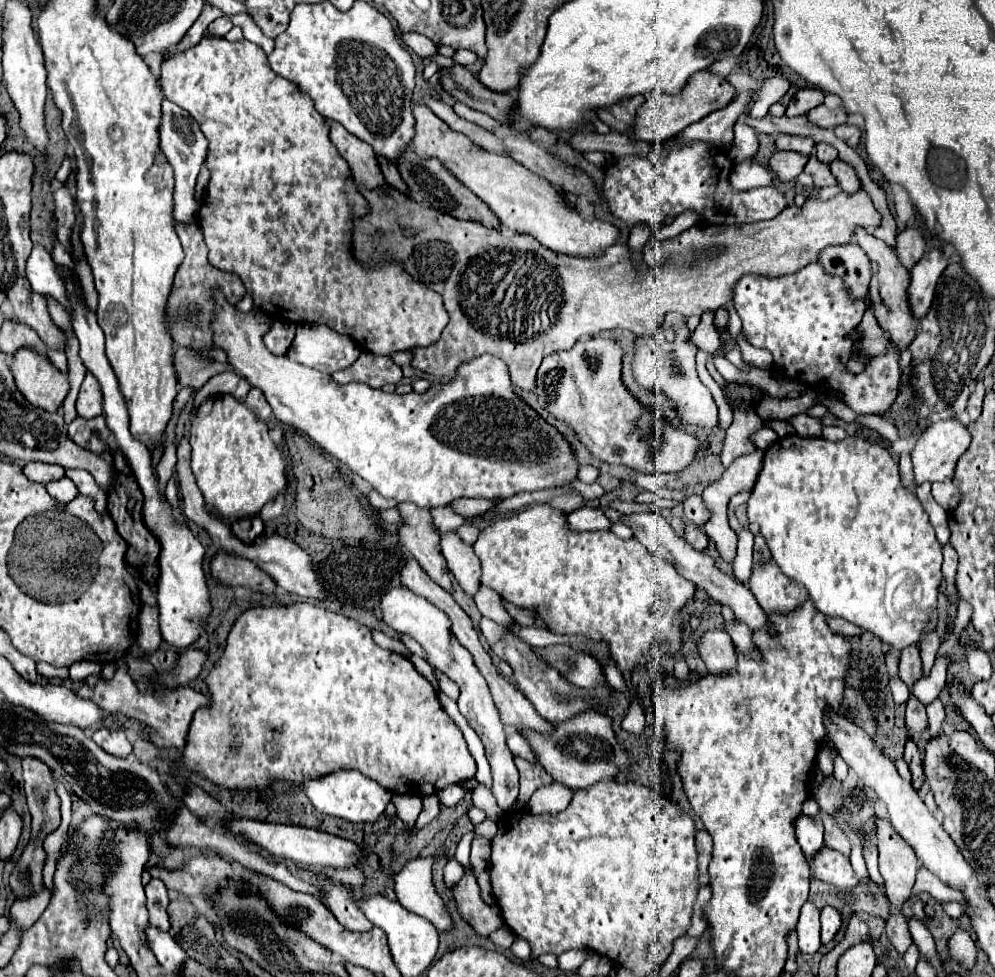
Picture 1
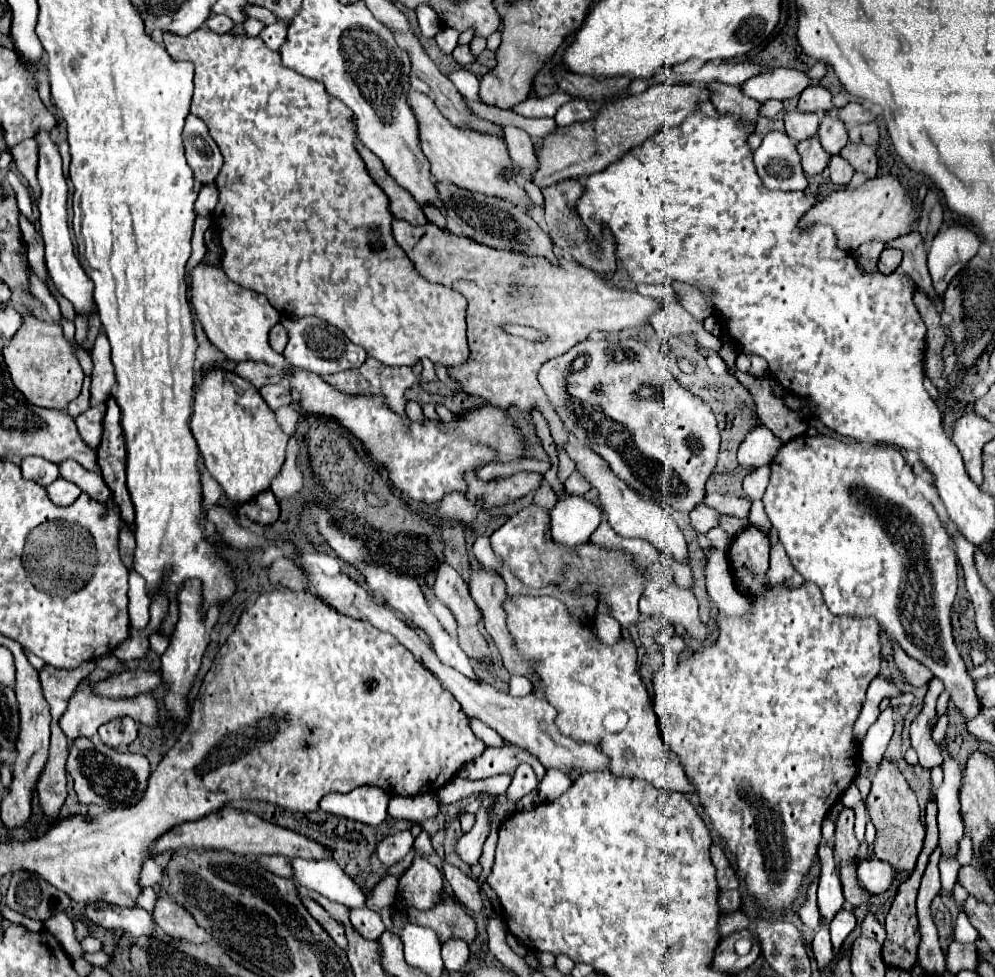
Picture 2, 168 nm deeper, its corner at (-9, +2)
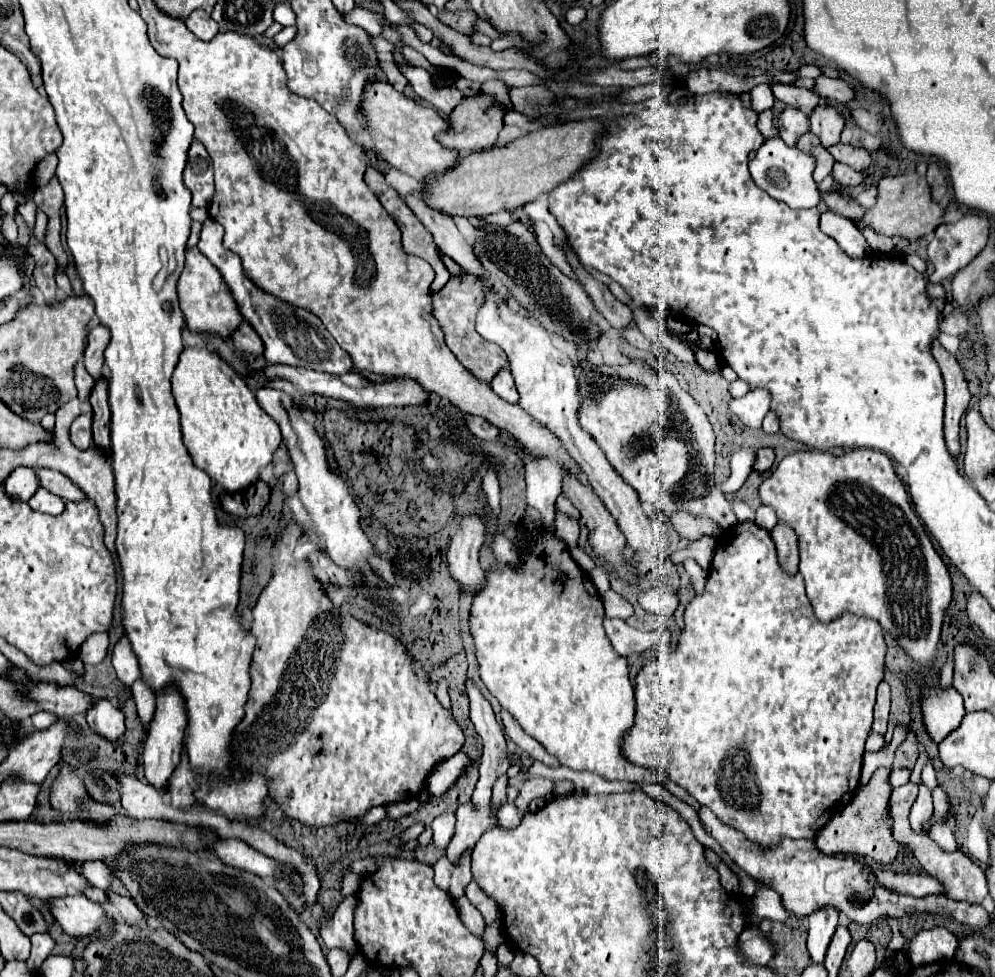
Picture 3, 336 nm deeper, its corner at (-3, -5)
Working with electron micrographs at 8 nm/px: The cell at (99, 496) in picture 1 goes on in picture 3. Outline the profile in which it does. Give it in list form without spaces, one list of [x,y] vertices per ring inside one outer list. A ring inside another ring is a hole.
[[[41,468],[41,470],[37,470],[37,478],[39,478],[41,488],[45,488],[51,494],[59,496],[63,502],[69,502],[69,500],[77,502],[77,500],[85,498],[85,494],[67,476],[63,476],[61,472]]]

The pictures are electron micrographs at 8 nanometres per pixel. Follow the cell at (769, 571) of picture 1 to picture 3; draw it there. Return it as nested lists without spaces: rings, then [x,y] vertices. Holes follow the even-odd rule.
[[[777,522],[775,528],[771,530],[771,538],[775,540],[777,546],[777,556],[779,564],[789,572],[797,574],[797,564],[799,564],[799,546],[797,546],[797,534],[787,522]]]

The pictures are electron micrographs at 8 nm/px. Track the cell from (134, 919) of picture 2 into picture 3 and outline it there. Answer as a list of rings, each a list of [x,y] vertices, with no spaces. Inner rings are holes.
[[[83,894],[47,900],[49,910],[57,924],[69,936],[89,936],[101,926],[111,926],[113,918],[107,916],[99,904],[87,900]]]

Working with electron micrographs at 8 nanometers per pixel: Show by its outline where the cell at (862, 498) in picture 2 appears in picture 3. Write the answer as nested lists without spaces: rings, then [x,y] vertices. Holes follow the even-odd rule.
[[[865,448],[849,450],[843,456],[793,452],[765,478],[759,494],[763,504],[771,504],[777,510],[777,518],[791,524],[799,536],[799,572],[805,578],[807,598],[821,622],[831,622],[841,612],[873,618],[913,660],[933,666],[943,614],[951,602],[951,578],[911,506],[903,482],[883,452]]]

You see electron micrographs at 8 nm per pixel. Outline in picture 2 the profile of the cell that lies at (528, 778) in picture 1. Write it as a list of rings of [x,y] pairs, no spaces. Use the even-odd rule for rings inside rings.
[[[505,745],[505,747],[487,747],[481,757],[477,757],[473,763],[467,763],[459,771],[459,777],[465,777],[465,779],[485,779],[485,777],[499,775],[499,773],[513,775],[513,771],[521,763],[529,763],[533,767],[533,771],[535,771],[539,781],[547,773],[547,769],[541,765],[541,761],[535,755],[531,755],[525,749],[519,749],[515,745]]]

